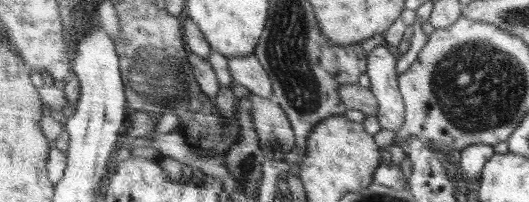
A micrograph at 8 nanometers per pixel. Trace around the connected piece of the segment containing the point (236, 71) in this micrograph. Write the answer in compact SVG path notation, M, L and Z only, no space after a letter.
M253 53L247 57L228 59L228 68L234 81L244 86L251 94L274 99L270 79Z

